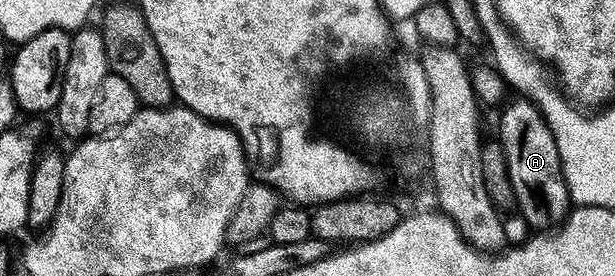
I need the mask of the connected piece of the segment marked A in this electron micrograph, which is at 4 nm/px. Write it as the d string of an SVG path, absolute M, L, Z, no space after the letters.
M527 97L514 99L499 112L501 115L498 142L504 148L518 214L528 222L529 228L537 232L547 231L563 221L570 210L568 186L560 164L558 145L554 141L554 133L550 133L550 125L536 104Z

